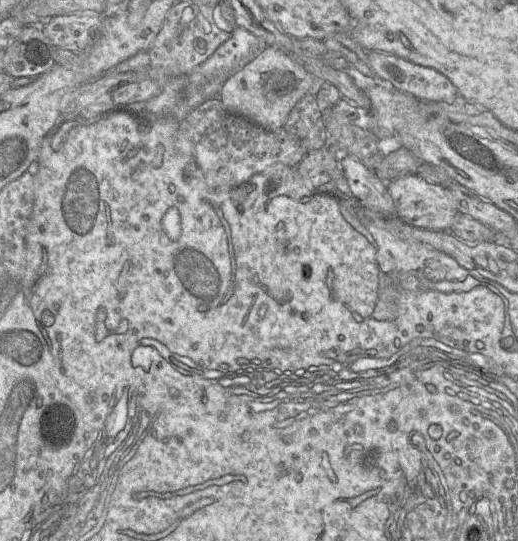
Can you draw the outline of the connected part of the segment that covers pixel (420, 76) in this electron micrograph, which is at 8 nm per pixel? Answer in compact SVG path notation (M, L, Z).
M368 51L367 58L378 77L419 100L452 102L459 96L451 81L433 68L384 51Z

